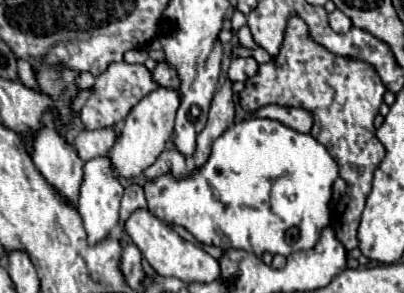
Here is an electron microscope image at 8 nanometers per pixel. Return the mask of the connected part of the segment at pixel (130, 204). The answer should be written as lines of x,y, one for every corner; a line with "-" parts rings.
131,184
131,186
125,190
123,200
121,200
121,220
119,220
119,224
121,224
121,238
119,238
119,242
125,244
125,242
129,240
129,236
127,236
127,232
125,232
125,220
127,220
135,210
139,210
139,208
147,208
145,192
143,192
141,186

